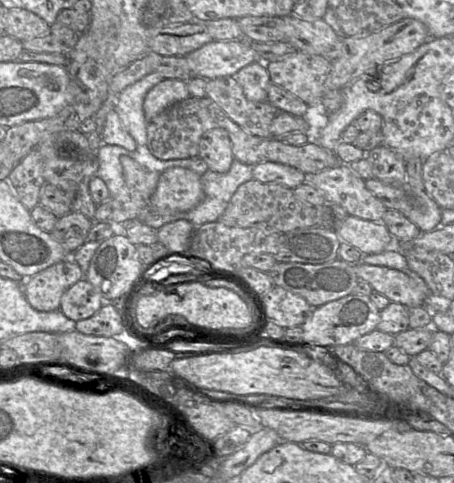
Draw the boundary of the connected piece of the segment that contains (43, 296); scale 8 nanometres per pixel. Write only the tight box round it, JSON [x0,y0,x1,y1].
[20,258,83,312]

